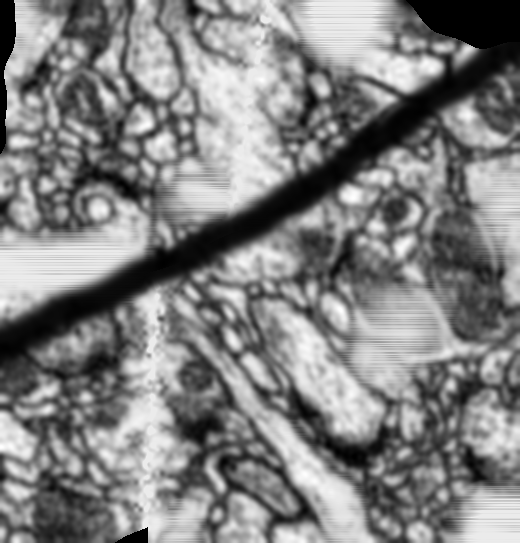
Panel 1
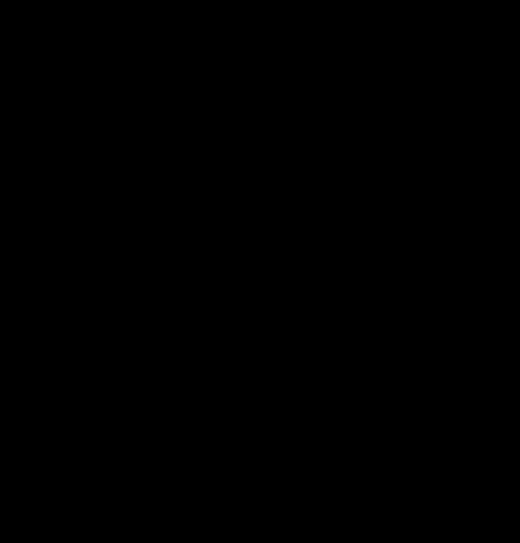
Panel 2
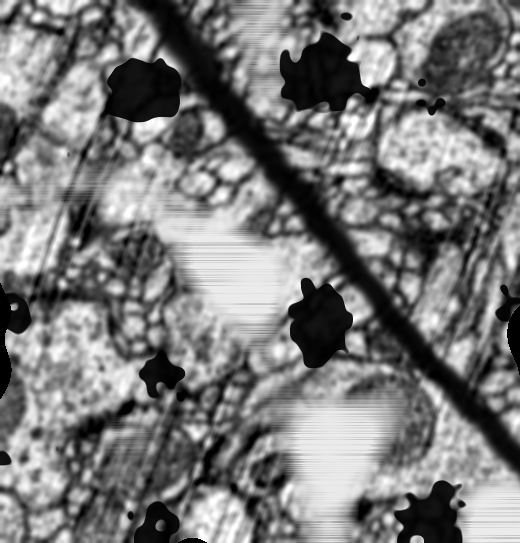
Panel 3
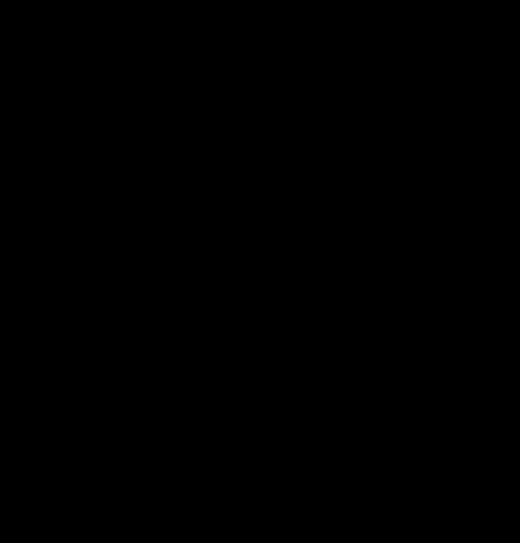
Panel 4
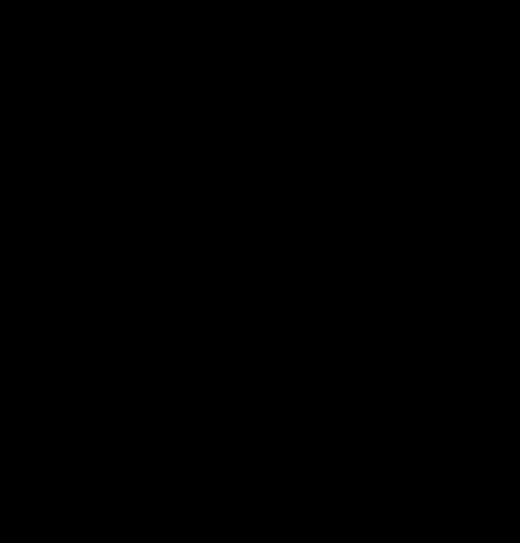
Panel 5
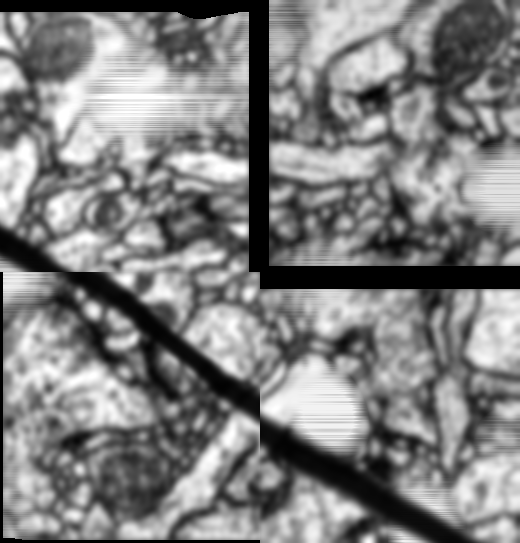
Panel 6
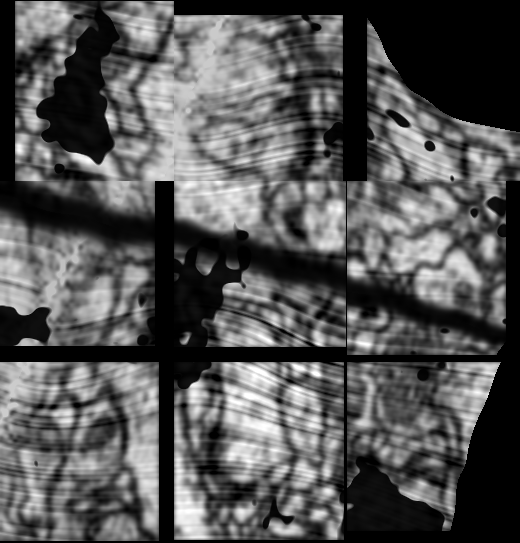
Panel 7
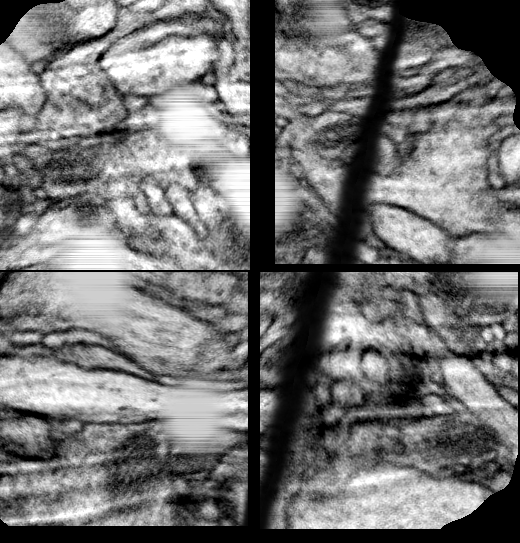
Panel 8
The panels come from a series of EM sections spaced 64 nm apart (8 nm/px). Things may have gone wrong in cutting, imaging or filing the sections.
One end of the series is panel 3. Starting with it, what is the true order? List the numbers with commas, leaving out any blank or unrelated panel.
3, 6, 8, 7, 1

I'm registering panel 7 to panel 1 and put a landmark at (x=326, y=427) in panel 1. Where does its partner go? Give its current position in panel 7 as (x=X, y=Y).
(x=221, y=455)

